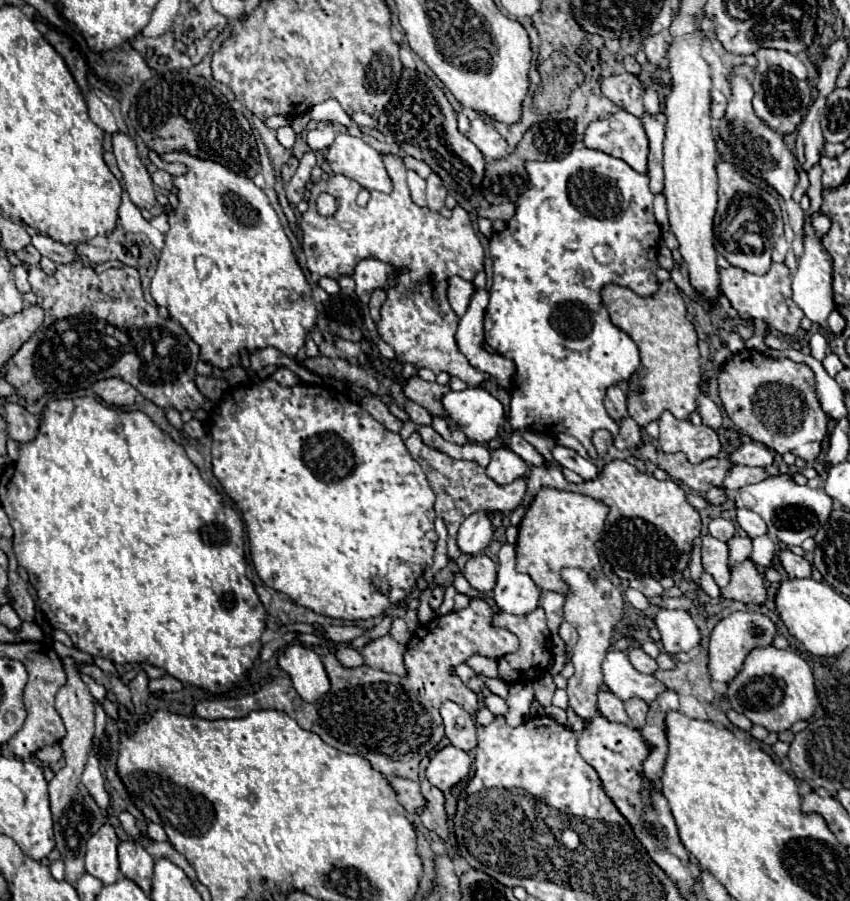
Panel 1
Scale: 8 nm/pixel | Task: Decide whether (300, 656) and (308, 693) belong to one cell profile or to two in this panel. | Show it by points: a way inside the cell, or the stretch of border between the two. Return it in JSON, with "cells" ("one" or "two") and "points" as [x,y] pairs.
{"cells":"one","points":[[300,673]]}

